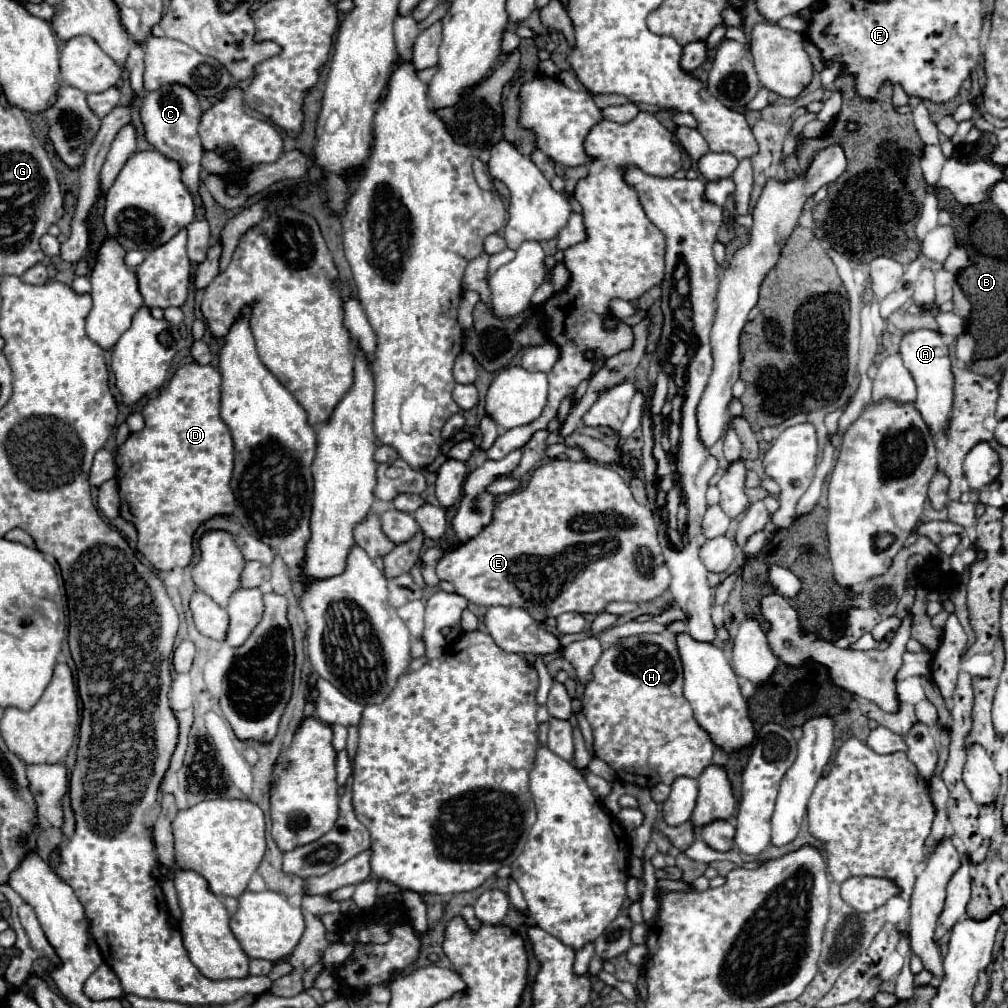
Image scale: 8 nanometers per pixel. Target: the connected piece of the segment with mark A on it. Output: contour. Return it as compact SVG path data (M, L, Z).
M914 329L904 335L904 339L900 343L900 355L918 387L916 409L920 409L920 413L922 413L924 421L928 423L928 427L932 429L932 433L944 431L948 425L948 413L952 409L952 387L954 387L954 375L950 369L946 343L942 341L938 331Z

